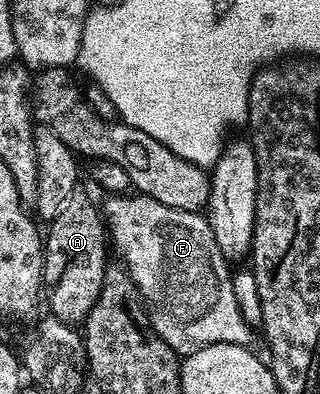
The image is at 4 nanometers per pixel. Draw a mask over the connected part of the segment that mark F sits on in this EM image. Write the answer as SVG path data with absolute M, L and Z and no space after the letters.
M111 194L105 206L105 222L110 237L115 238L122 263L133 278L150 309L151 327L180 358L191 356L210 344L250 345L252 325L247 324L243 312L233 298L232 269L227 269L228 257L217 246L217 238L206 215L165 206L142 194Z

